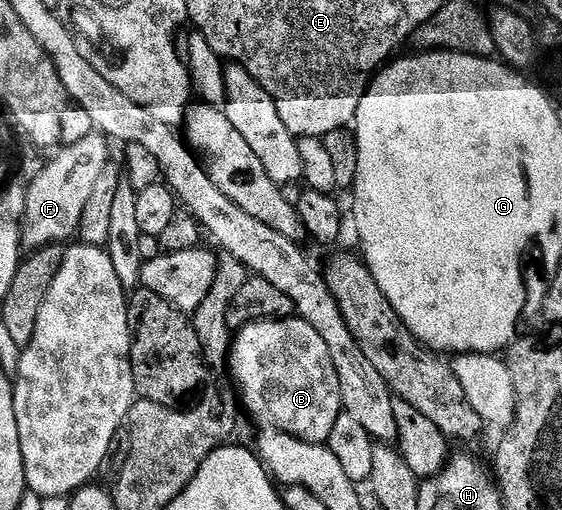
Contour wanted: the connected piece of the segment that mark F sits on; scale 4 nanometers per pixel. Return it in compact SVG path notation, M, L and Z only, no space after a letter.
M94 131L75 145L60 148L46 166L43 165L25 189L25 213L21 221L21 247L25 251L40 251L49 245L69 243L78 236L83 219L83 207L87 207L87 198L95 187L99 176L103 175L111 157L109 157L109 139L105 134Z

